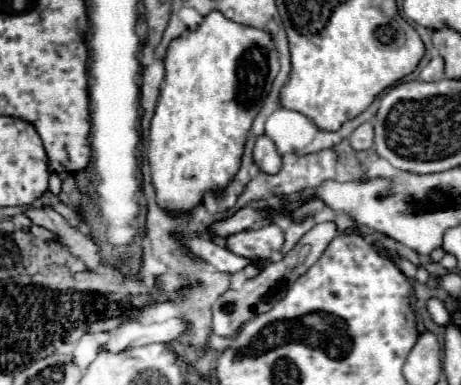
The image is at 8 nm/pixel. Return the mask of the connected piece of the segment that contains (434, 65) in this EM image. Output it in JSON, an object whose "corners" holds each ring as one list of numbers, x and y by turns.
{"corners":[[441,57,431,59,419,73,421,81,441,81,445,77,445,63]]}

